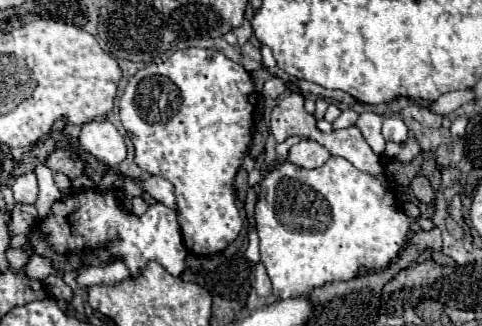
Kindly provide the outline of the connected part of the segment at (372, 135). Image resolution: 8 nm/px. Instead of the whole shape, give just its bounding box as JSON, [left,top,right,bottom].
[356,113,385,155]

